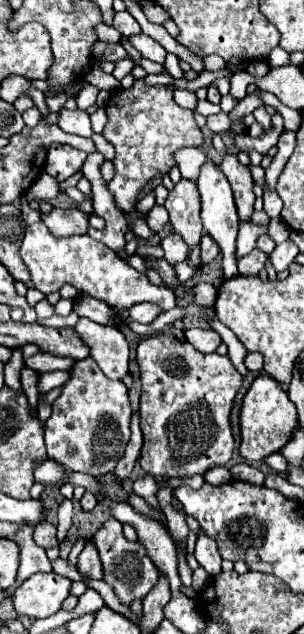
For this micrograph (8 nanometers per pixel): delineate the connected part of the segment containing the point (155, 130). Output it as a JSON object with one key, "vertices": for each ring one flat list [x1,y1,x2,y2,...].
{"vertices":[[134,81,130,89,118,89,106,103,108,125,104,137,114,145,114,179,108,181,116,205,126,213,134,209,140,189,158,173,166,173,174,161,172,153,182,147,202,145,202,133,194,123,194,113,182,109,172,99,172,87,154,85,148,87,142,81]]}

